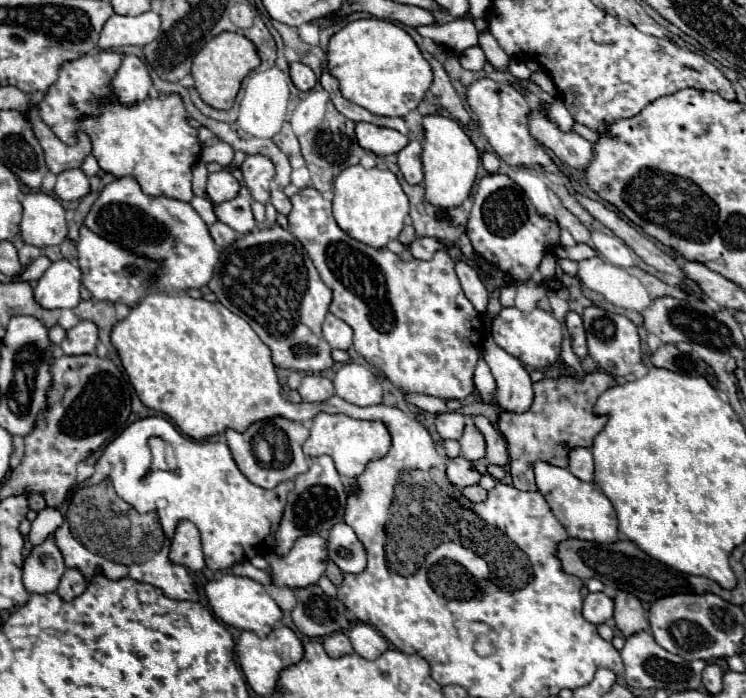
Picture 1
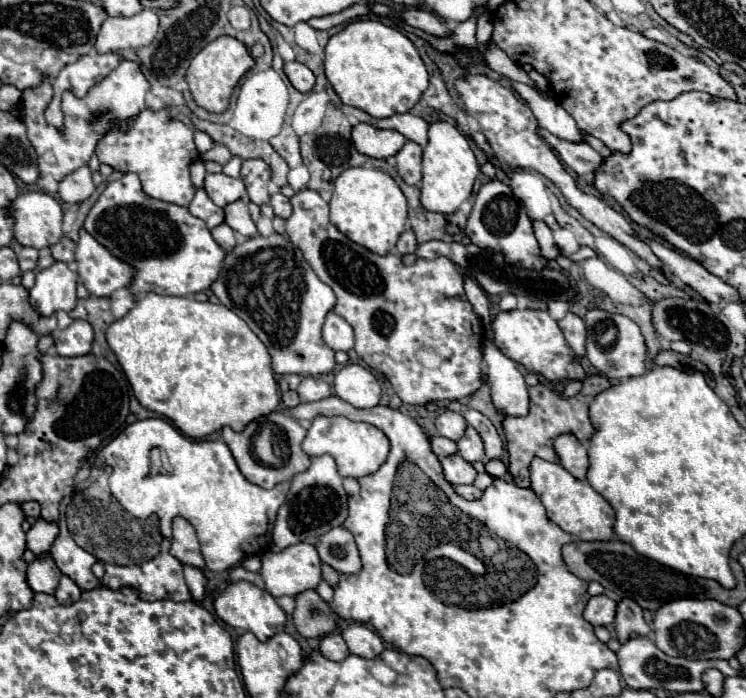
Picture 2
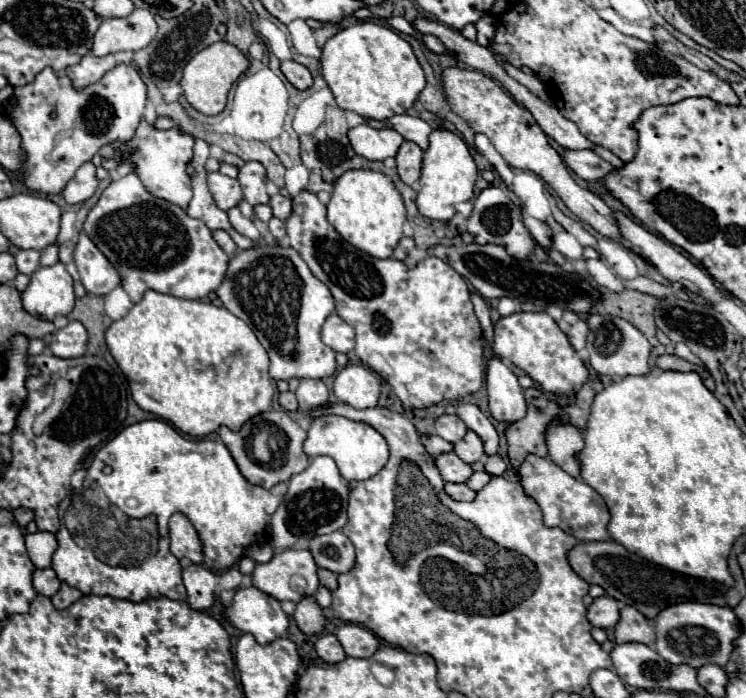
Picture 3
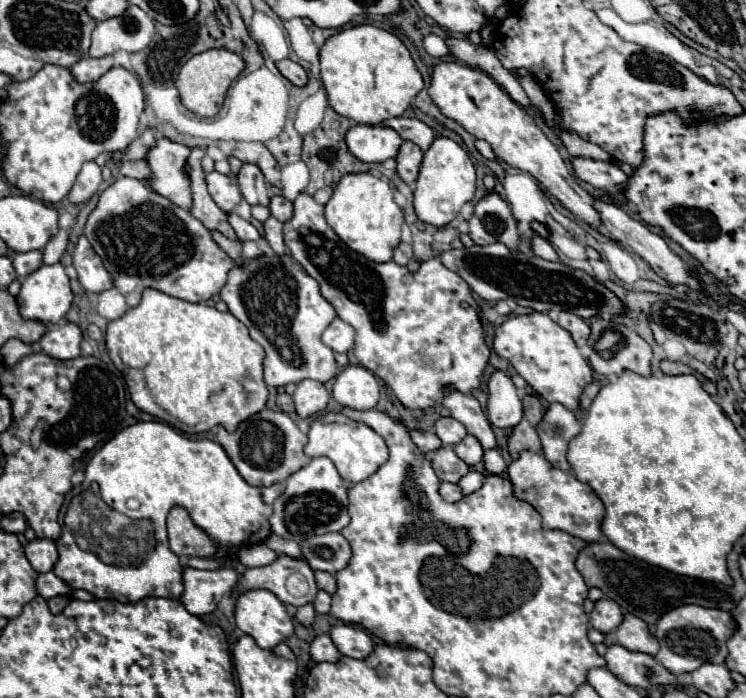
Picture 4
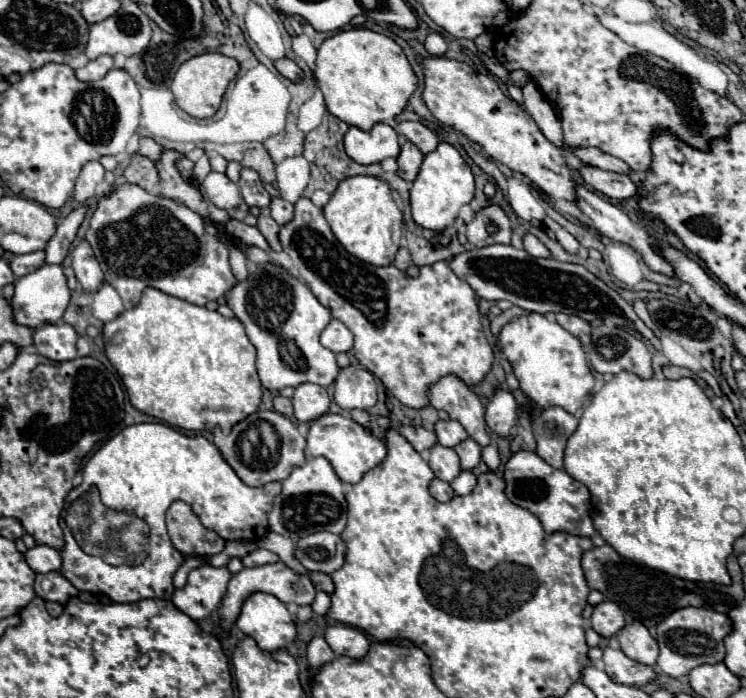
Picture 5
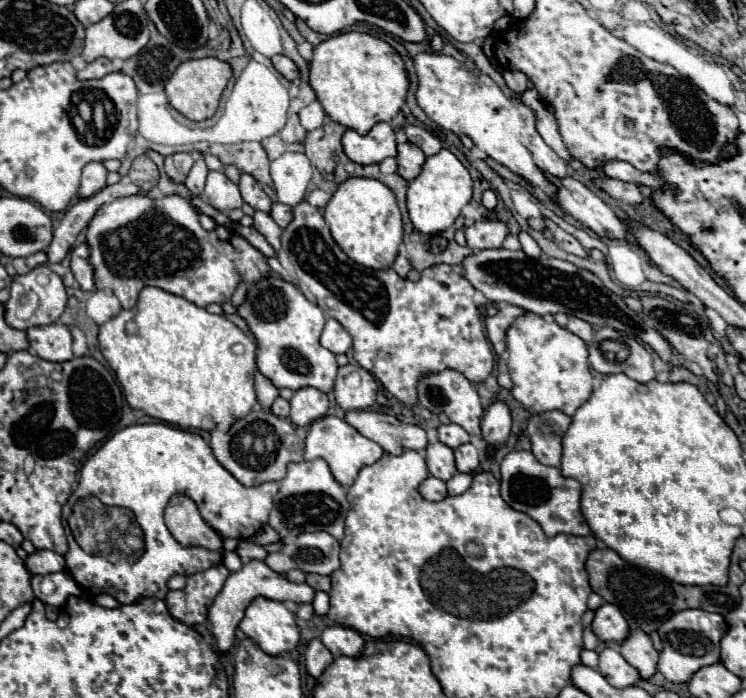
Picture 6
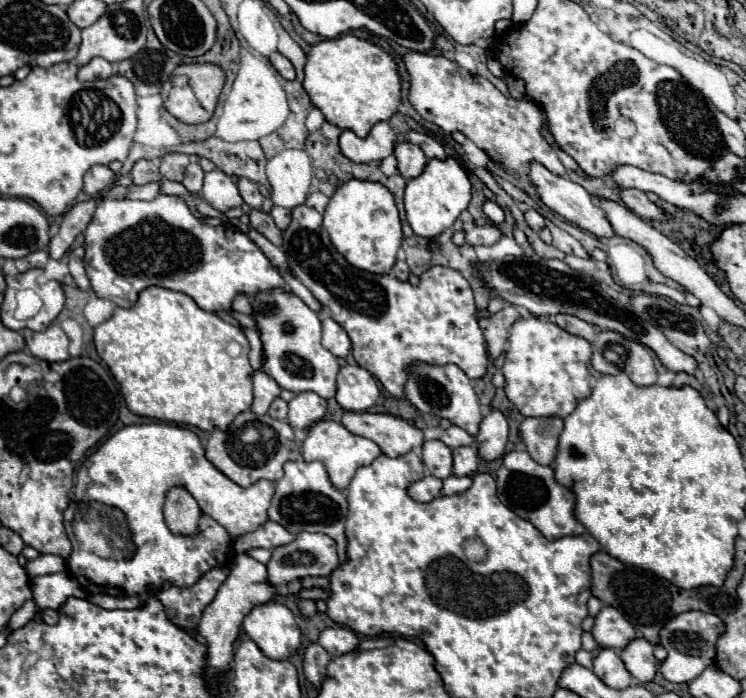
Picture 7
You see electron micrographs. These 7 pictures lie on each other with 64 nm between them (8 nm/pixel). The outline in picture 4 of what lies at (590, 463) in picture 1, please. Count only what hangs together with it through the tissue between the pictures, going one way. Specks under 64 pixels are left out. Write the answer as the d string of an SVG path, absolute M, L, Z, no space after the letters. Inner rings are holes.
M550 404L544 414L542 426L538 428L544 448L544 458L552 466L570 472L572 468L570 462L566 460L566 450L568 450L568 442L576 438L580 430L582 430L582 422L576 418L574 412L570 412L562 404Z

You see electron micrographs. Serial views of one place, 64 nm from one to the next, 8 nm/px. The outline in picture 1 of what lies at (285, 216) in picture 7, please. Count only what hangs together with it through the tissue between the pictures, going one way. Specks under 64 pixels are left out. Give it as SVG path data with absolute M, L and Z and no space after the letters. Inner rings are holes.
M272 190L270 192L270 202L274 204L274 208L280 212L280 214L290 214L292 210L292 204L290 204L290 198L282 192L282 190Z

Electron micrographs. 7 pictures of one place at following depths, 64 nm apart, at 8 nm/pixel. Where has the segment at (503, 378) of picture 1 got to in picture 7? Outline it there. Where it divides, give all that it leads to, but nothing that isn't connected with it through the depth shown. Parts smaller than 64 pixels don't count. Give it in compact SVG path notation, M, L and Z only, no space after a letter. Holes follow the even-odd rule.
M490 410L488 416L480 422L480 456L484 460L494 460L504 454L506 442L508 442L508 420L500 410Z

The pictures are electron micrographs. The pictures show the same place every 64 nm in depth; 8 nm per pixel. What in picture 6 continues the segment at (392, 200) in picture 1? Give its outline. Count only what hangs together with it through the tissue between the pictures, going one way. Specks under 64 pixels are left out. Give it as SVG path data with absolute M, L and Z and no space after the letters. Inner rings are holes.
M376 178L344 180L324 208L332 238L358 264L374 270L390 268L402 242L402 216L392 190Z

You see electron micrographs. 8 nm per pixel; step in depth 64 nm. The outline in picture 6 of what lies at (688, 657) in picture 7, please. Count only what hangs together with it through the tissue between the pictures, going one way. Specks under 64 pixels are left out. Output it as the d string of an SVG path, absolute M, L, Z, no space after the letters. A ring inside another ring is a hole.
M688 608L684 612L676 612L670 616L660 628L658 634L662 638L662 652L658 660L658 670L672 682L688 682L690 676L702 668L720 662L720 640L728 624L724 624L724 616Z

